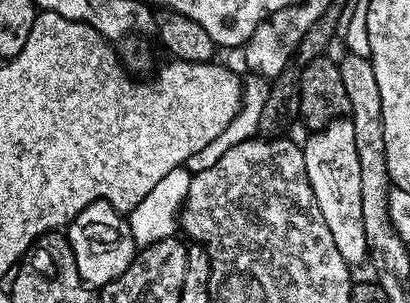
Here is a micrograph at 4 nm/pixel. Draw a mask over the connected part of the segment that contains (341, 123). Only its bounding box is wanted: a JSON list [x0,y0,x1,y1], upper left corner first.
[304,118,370,266]

